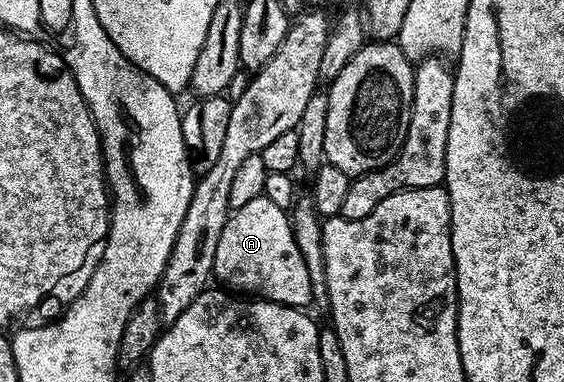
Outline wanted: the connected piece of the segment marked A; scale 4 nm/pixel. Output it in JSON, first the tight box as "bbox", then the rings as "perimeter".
{"bbox":[214,195,313,309],"perimeter":[[[263,195],[229,215],[218,238],[214,268],[215,279],[238,294],[299,309],[313,301],[310,274],[294,242],[289,213]]]}

